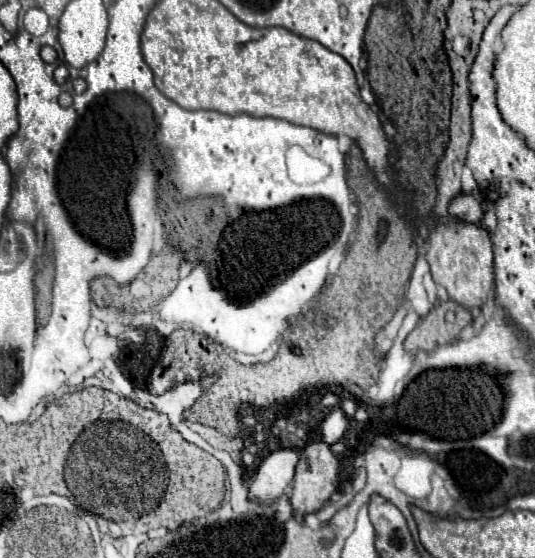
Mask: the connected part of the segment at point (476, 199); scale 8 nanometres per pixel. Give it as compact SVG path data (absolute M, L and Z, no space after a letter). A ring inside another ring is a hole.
M476 192L476 194L458 194L450 208L448 214L462 220L462 222L470 222L470 224L478 224L484 216L484 208L482 208L482 200L486 198L486 192Z

